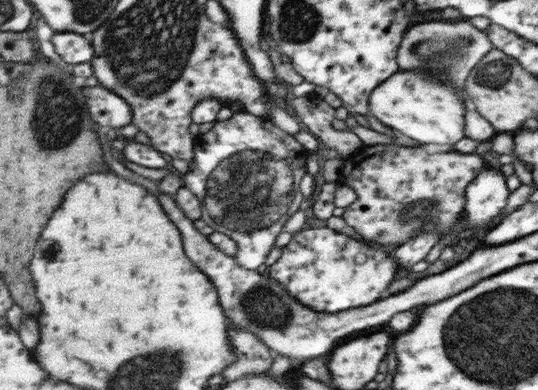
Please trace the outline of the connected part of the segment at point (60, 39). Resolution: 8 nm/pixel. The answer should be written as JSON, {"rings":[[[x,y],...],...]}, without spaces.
{"rings":[[[78,32],[55,33],[51,38],[55,52],[67,64],[91,63],[95,56],[95,49],[90,35]]]}

